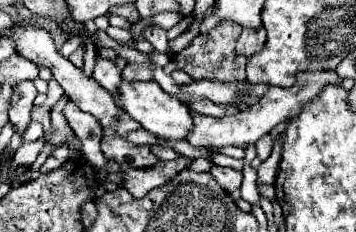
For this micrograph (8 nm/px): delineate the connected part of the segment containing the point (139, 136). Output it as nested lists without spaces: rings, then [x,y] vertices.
[[[135,130],[131,134],[125,134],[123,138],[127,138],[127,142],[135,142],[135,144],[139,144],[139,142],[155,144],[157,142],[157,136],[155,134],[147,134],[147,130]]]

